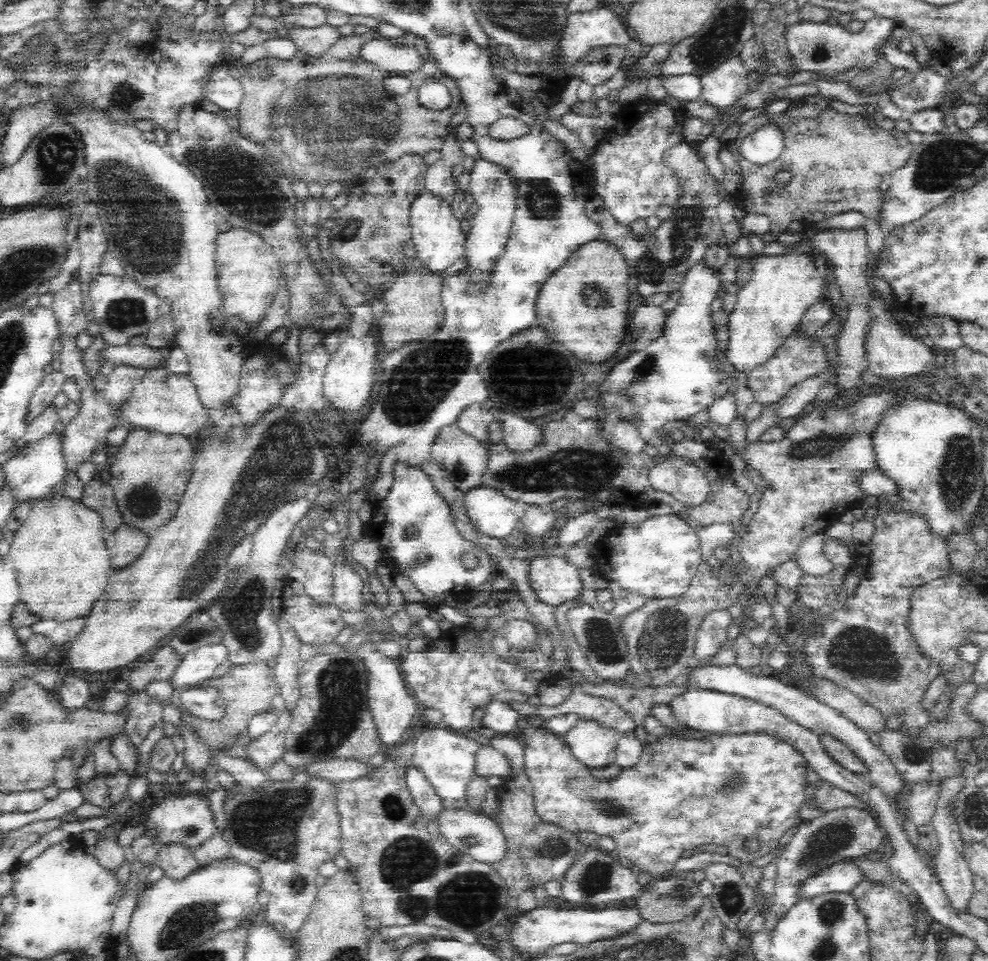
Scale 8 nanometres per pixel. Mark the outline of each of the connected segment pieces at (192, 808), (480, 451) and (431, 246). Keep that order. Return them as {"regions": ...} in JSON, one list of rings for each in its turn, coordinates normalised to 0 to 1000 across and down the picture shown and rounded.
{"regions":[[[[182,827],[164,834],[155,839],[151,846],[145,848],[146,869],[156,872],[162,880],[183,878],[188,882],[200,882],[220,866],[218,851],[209,829],[198,827]]],[[[463,440],[443,450],[434,472],[451,491],[457,505],[470,514],[485,506],[485,497],[494,484],[492,464],[470,452]]],[[[431,194],[427,195],[419,205],[414,221],[416,249],[419,253],[421,266],[427,277],[436,283],[447,283],[457,277],[472,260],[472,241],[468,239],[466,224],[457,219],[455,211],[447,205],[439,203]]]]}

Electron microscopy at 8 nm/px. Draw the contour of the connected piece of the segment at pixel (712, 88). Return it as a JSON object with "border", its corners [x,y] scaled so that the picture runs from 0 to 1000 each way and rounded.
{"border":[[[748,57],[741,58],[710,80],[710,102],[728,117],[732,116],[758,95],[757,77],[752,61]]]}

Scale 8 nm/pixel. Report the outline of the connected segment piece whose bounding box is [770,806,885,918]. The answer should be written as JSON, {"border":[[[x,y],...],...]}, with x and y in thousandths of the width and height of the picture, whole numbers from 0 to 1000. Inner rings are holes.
{"border":[[[863,839],[836,844],[824,852],[814,854],[799,869],[798,880],[789,887],[784,896],[786,912],[779,946],[783,946],[785,954],[791,955],[808,939],[808,921],[811,921],[816,913],[841,899],[866,895],[887,887],[895,871],[895,864],[890,861],[888,853]]]}

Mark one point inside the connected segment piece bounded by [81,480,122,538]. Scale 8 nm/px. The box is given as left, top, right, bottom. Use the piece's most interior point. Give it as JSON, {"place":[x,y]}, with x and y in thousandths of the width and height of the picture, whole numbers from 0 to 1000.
{"place":[99,517]}

